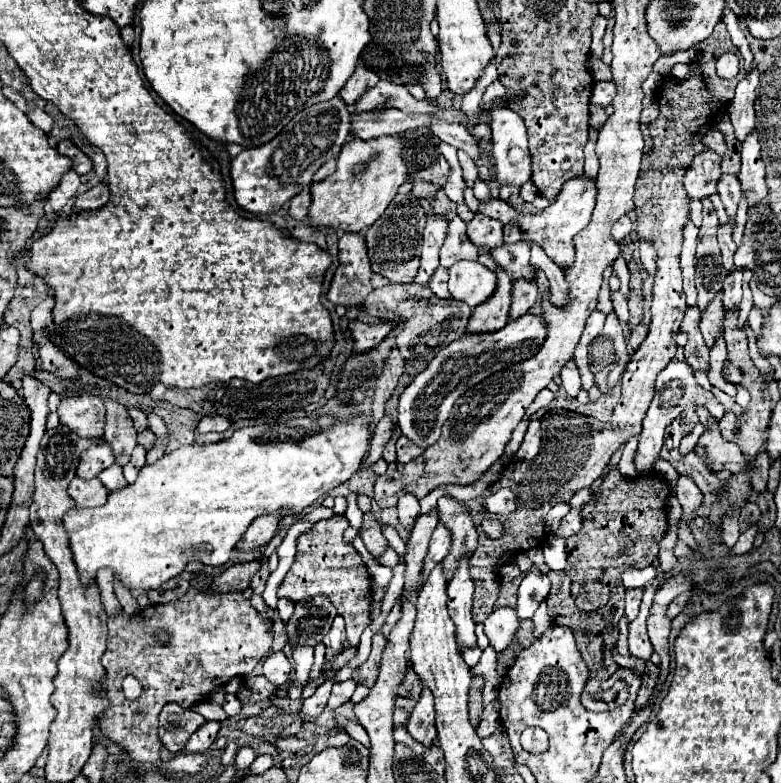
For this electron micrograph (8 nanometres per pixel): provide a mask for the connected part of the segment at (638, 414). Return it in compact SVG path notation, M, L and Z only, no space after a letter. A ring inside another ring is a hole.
M719 22L715 32L697 46L697 58L691 64L691 72L685 80L667 78L655 92L659 102L659 118L649 124L653 136L653 152L645 154L641 160L639 178L635 184L635 214L637 214L637 236L639 240L649 242L657 250L657 274L653 284L653 302L651 302L651 324L645 342L631 356L623 380L621 380L621 398L613 410L611 422L603 426L601 420L581 414L579 408L571 410L567 392L559 388L555 400L539 410L533 418L541 422L541 450L533 460L511 460L503 478L493 484L493 492L499 488L509 488L517 498L517 508L503 516L501 522L505 532L501 540L489 540L481 530L479 522L489 514L485 508L473 510L475 528L479 532L479 548L475 548L471 558L471 576L475 576L475 596L473 596L473 620L483 622L495 606L499 596L499 570L489 570L489 556L503 556L513 552L527 552L545 542L545 516L547 512L559 504L569 502L571 496L591 486L609 464L611 454L625 444L631 436L641 432L641 422L645 412L653 400L655 378L657 374L671 362L675 356L677 344L675 334L679 332L679 324L683 312L687 308L685 294L681 288L681 268L679 268L679 252L681 252L681 236L683 226L689 220L687 194L683 190L683 174L689 168L695 154L699 154L705 146L701 142L703 134L711 128L711 120L717 112L721 112L733 98L737 82L721 80L715 74L715 62L723 52L733 52L739 56L739 50L731 44L731 38L725 30L725 24ZM601 428L601 430L599 430ZM479 518L479 522L477 522Z

